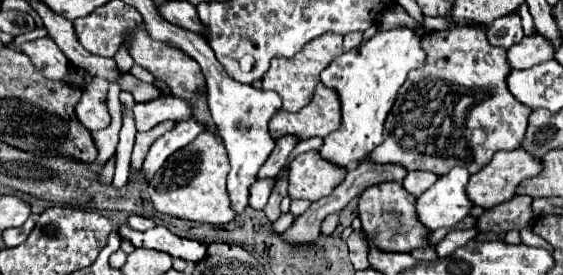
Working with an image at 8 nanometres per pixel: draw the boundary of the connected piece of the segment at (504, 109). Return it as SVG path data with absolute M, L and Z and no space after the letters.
M453 27L445 31L433 31L421 39L421 47L427 53L427 61L423 67L413 69L399 89L399 95L385 121L385 139L371 153L371 159L375 163L399 163L411 171L423 169L435 175L445 175L455 165L467 167L469 173L477 173L497 151L517 149L519 141L523 141L531 109L519 105L519 101L511 97L505 77L511 67L505 61L505 51L501 47L489 45L485 29Z

